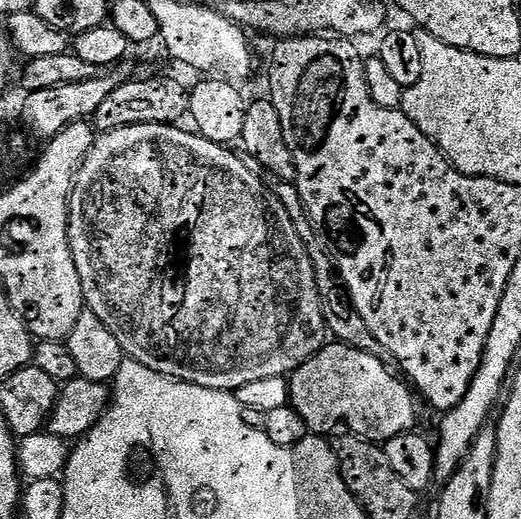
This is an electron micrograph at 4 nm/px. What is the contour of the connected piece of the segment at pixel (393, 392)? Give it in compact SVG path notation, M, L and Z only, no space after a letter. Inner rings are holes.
M325 345L290 378L290 405L306 420L309 431L316 436L328 436L335 426L344 425L351 433L377 444L409 433L415 427L412 425L416 422L418 403L413 387L403 377L395 378L383 358L347 345L333 345Z

